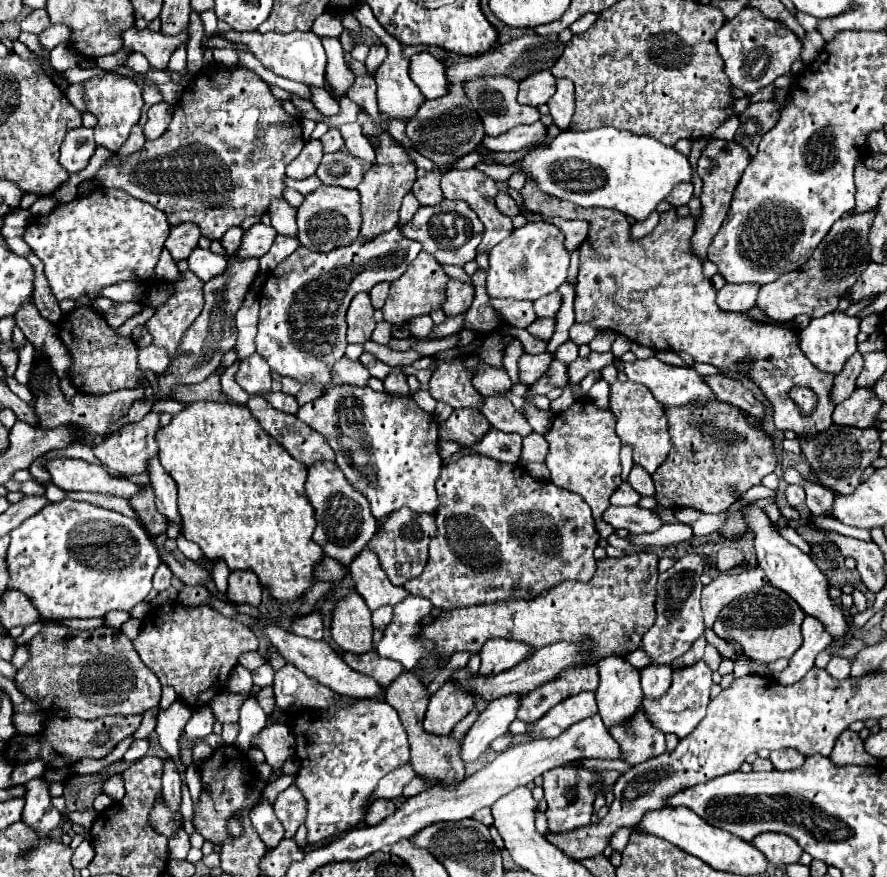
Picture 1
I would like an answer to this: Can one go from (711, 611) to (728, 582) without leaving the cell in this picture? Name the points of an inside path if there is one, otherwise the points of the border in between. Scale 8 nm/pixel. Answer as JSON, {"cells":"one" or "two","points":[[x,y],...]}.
{"cells":"one","points":[[717,596]]}

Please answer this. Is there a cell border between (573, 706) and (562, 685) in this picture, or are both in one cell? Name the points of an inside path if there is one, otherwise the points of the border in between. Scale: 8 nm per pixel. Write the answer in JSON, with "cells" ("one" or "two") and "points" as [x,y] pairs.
{"cells":"two","points":[[528,726],[540,719],[554,705],[560,704],[560,701],[576,696],[578,693],[595,692]]}

